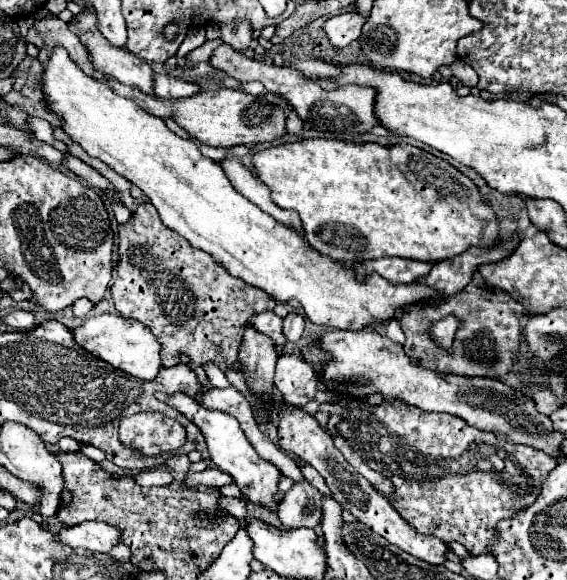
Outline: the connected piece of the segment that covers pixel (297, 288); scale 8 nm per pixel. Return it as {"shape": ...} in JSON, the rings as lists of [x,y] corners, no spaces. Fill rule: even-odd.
{"shape":[[[61,46],[53,48],[49,62],[39,76],[39,90],[43,92],[45,108],[59,116],[63,132],[73,142],[77,142],[89,156],[99,158],[117,174],[127,178],[133,186],[141,188],[143,194],[157,208],[161,222],[169,230],[181,234],[193,248],[211,254],[213,260],[219,266],[223,266],[229,274],[241,278],[243,282],[255,288],[261,288],[277,302],[289,302],[291,298],[297,300],[303,306],[305,316],[313,324],[357,332],[375,322],[387,324],[397,310],[407,310],[415,304],[425,306],[431,302],[433,304],[445,302],[445,298],[441,298],[441,294],[437,294],[437,290],[429,286],[391,284],[385,278],[381,278],[377,272],[365,276],[363,280],[357,280],[353,264],[343,264],[321,254],[319,250],[311,250],[311,246],[301,236],[297,236],[297,230],[277,222],[273,216],[265,214],[259,206],[255,206],[243,194],[239,194],[233,188],[227,174],[223,172],[221,164],[213,162],[211,158],[205,158],[193,140],[179,138],[165,126],[161,118],[141,110],[137,102],[117,96],[105,78],[93,78],[81,72],[81,68],[69,58],[65,48]]]}

